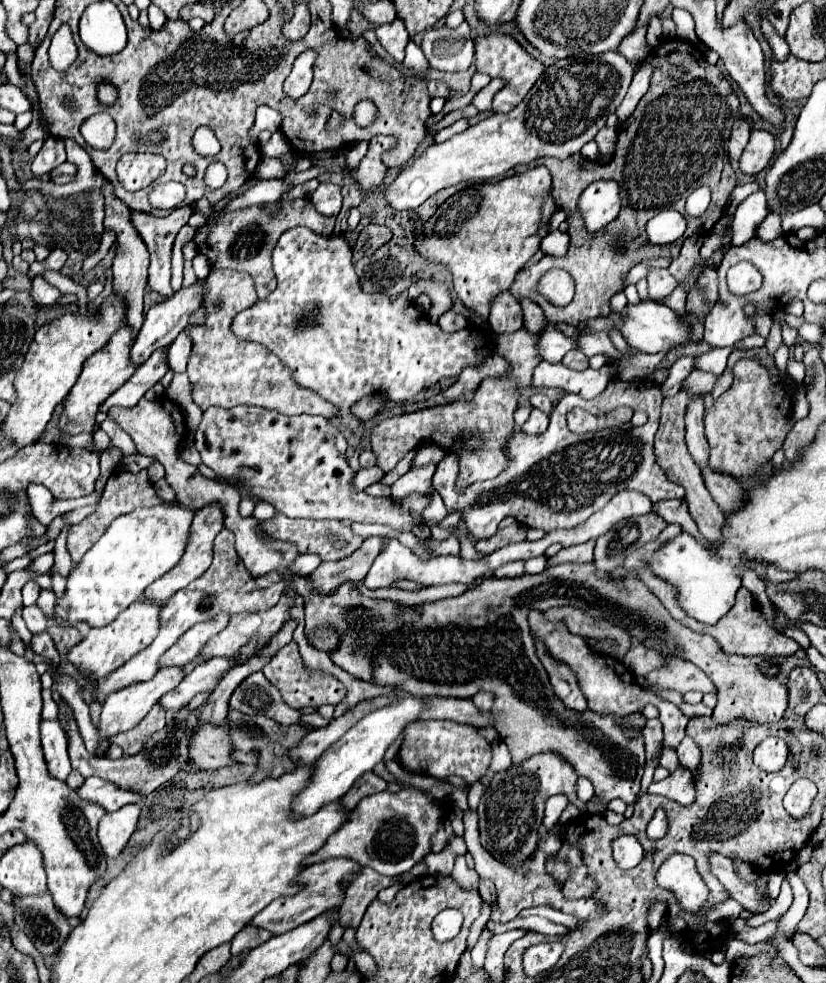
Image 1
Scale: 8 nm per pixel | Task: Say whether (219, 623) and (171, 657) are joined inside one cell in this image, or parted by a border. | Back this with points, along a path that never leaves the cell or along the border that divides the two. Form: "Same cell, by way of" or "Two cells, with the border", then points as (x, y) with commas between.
Same cell, by way of (194, 641)

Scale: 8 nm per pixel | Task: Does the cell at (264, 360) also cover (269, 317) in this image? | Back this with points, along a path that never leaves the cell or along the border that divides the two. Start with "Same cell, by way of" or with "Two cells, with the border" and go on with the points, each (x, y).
Two cells, with the border (239, 339), (265, 345), (267, 347), (267, 350), (275, 354), (275, 356), (277, 356), (277, 358), (279, 358), (279, 360), (290, 371)

